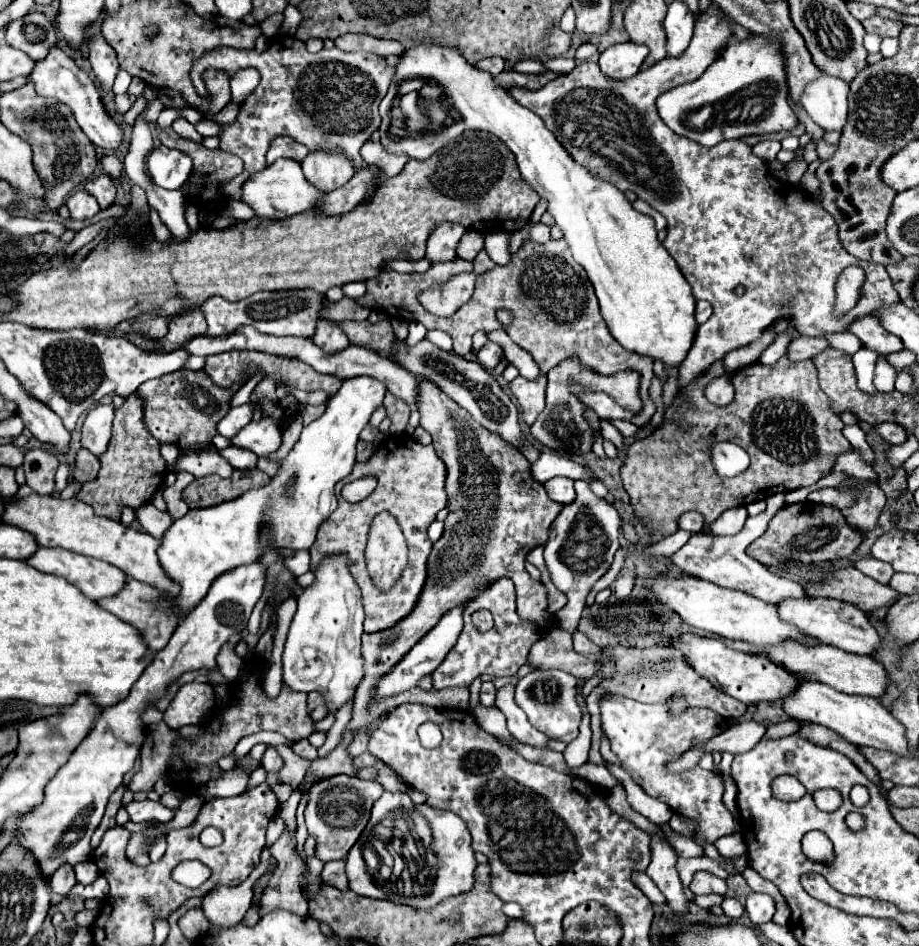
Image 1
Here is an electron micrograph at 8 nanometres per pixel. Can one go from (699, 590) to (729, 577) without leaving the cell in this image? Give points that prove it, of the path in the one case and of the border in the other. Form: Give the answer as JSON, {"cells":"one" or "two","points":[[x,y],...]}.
{"cells":"two","points":[[684,575],[697,576],[710,581],[712,584],[720,585],[725,589],[747,593],[748,596],[777,605]]}

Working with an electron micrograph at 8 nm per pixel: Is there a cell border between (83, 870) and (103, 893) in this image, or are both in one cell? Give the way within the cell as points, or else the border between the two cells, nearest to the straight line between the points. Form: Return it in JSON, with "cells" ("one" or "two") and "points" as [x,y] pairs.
{"cells":"two","points":[[78,882],[82,883],[83,885],[91,884],[93,883],[93,881],[95,881],[95,879],[97,879],[97,877],[100,874]]}

